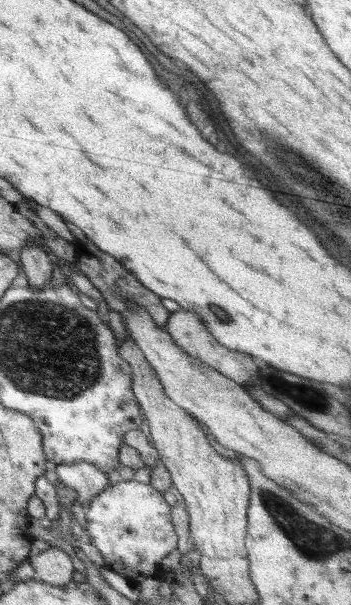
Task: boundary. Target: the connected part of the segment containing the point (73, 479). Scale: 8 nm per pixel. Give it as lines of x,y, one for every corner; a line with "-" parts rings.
84,460
71,464
59,464
55,472
60,482
77,492
76,502
82,506
89,504
94,496
109,486
107,475
94,464

